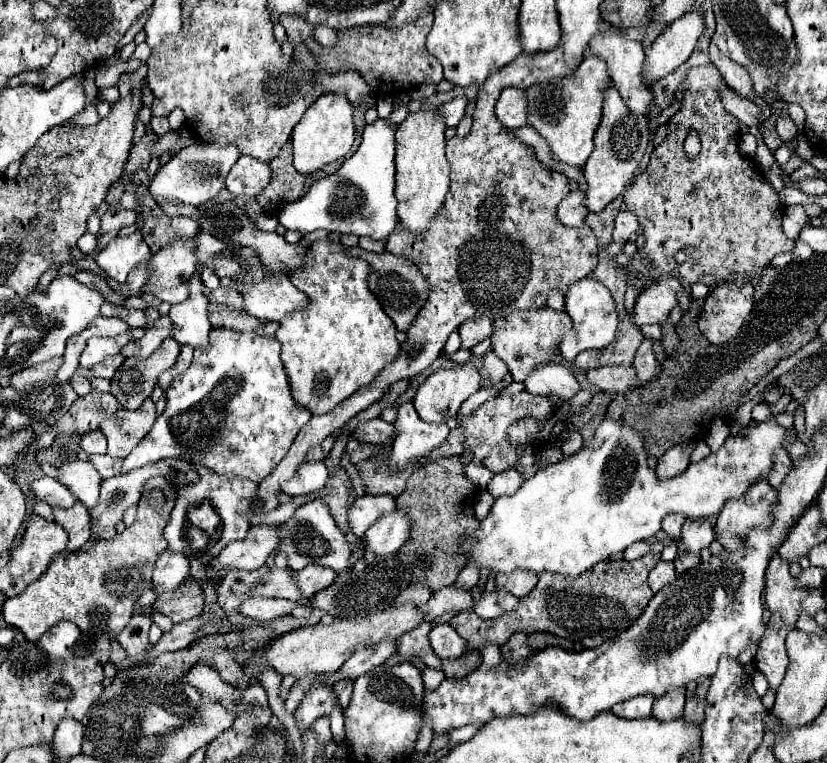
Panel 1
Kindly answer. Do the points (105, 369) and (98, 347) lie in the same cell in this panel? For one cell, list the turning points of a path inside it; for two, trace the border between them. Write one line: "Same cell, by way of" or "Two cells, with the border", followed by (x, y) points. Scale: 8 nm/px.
Two cells, with the border (91, 369), (92, 367), (95, 367), (97, 364), (104, 362), (108, 357), (113, 357), (121, 353)

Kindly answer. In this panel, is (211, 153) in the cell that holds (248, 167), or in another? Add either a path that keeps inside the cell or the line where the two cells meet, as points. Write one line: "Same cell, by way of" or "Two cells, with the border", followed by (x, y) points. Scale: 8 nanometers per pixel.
Two cells, with the border (226, 187), (227, 176), (229, 175), (231, 168), (235, 165), (235, 162), (237, 162), (237, 160), (242, 155)

